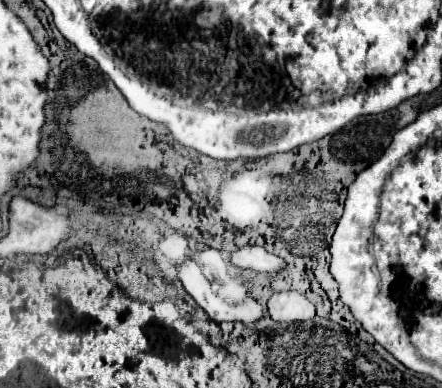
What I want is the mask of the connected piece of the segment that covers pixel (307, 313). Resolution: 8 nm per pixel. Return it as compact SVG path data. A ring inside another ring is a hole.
M293 290L274 292L267 302L267 308L274 321L287 325L307 322L316 316L315 306L305 296Z

